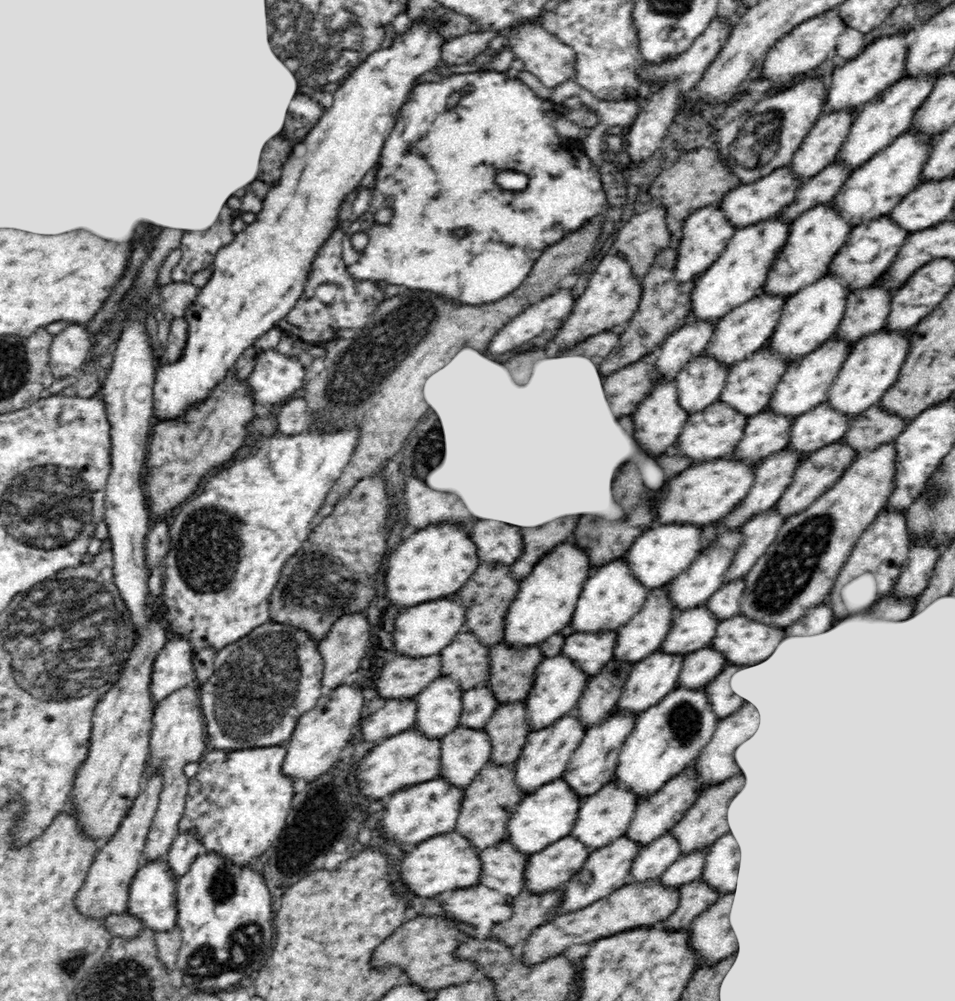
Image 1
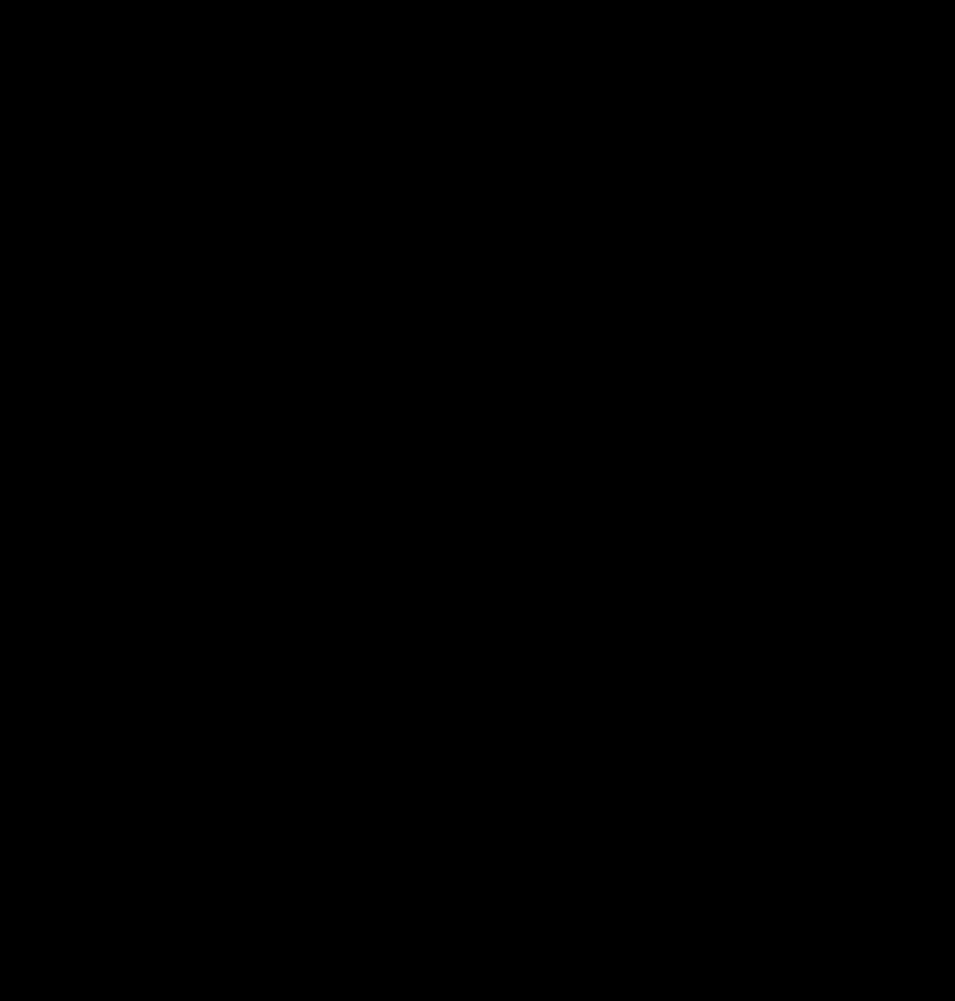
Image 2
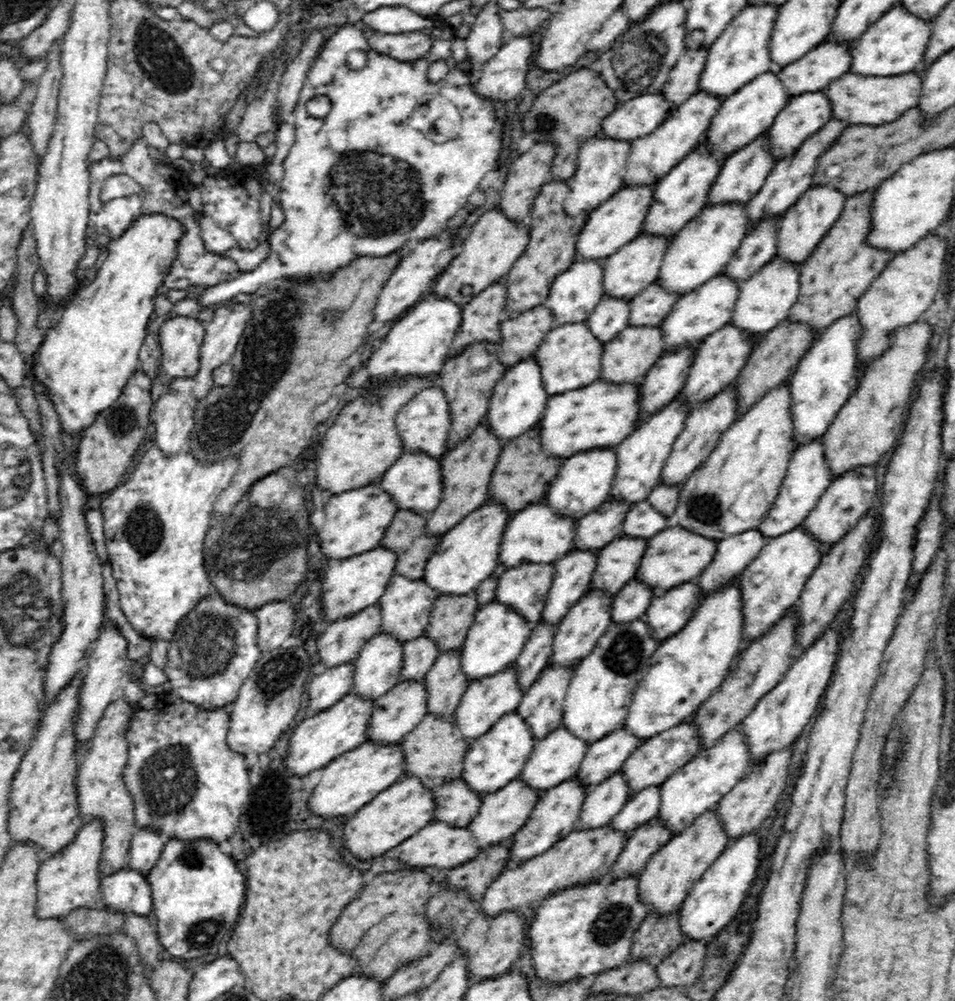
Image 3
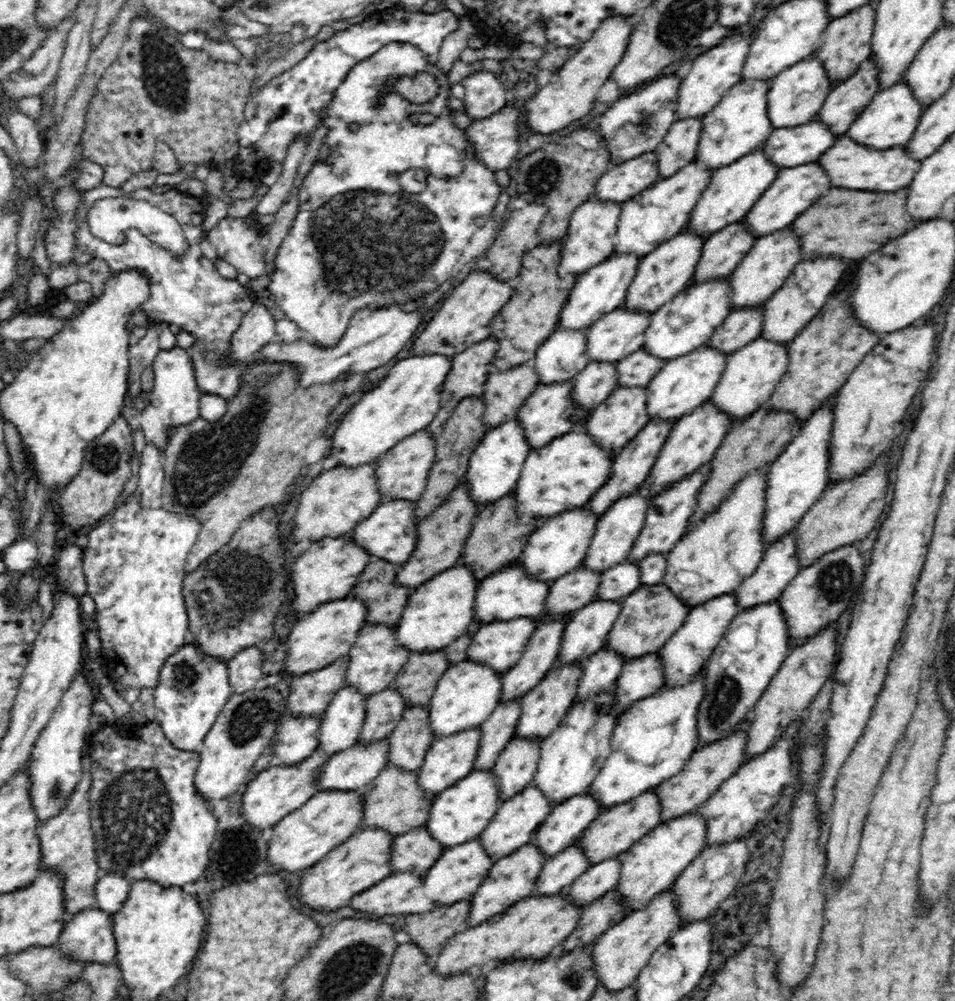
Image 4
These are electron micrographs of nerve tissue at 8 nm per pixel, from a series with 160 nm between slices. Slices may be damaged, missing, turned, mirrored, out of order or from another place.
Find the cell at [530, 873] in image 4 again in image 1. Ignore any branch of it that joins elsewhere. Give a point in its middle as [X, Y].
[608, 869]

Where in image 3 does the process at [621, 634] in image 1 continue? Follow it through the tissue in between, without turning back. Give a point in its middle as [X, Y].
[574, 574]

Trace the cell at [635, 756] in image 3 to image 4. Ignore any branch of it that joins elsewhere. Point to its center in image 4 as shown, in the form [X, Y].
[614, 833]

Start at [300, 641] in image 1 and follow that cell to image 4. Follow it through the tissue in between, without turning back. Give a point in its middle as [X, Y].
[194, 689]

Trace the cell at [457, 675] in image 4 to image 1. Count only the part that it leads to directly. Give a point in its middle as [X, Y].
[560, 681]

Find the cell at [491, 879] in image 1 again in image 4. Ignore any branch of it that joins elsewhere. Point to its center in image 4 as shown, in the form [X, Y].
[415, 853]

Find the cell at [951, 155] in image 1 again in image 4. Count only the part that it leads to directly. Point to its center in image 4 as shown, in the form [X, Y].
[789, 148]

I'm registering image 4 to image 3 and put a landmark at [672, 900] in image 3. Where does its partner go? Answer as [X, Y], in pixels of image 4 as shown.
[644, 948]

